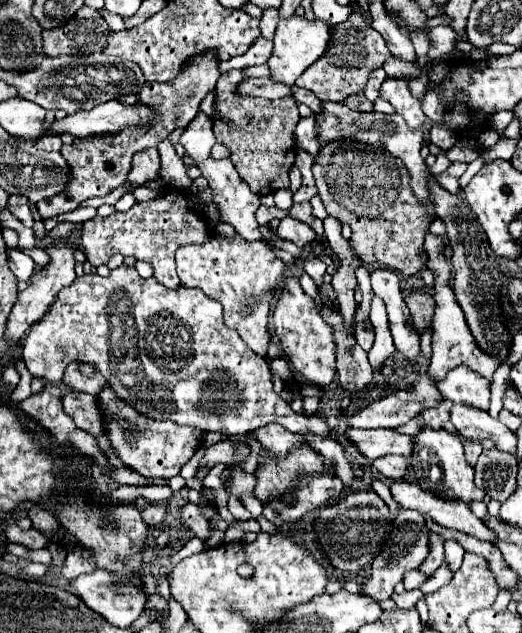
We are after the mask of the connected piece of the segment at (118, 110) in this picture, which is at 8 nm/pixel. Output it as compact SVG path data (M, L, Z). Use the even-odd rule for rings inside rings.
M117 100L95 106L89 112L77 112L63 120L55 120L51 132L61 134L69 132L77 138L97 136L97 134L113 134L127 124L143 124L153 116L147 106L125 106Z

